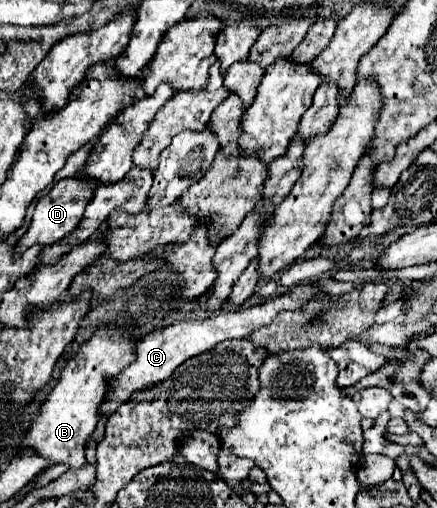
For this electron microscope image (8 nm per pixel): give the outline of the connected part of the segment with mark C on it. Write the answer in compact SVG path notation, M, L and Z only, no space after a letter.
M296 286L296 288L292 288L292 292L288 292L284 296L278 296L278 298L272 298L272 300L268 300L264 304L258 304L258 306L240 308L240 310L210 316L210 318L204 318L204 320L182 320L182 322L174 322L170 326L164 326L164 328L158 328L158 330L150 332L144 340L140 340L140 344L136 344L136 360L132 364L128 364L118 376L112 376L108 380L108 396L102 402L102 406L98 408L98 412L102 416L98 420L96 432L92 434L92 440L100 442L104 438L106 420L116 412L116 408L122 402L128 402L134 392L142 392L146 388L152 388L152 386L168 380L172 376L172 372L182 362L186 362L192 356L200 356L200 354L208 352L210 348L214 348L214 344L220 344L220 342L232 340L232 338L250 336L260 326L270 324L278 312L302 308L302 304L306 304L306 300L310 300L310 296L316 296L316 294L318 294L316 286Z

